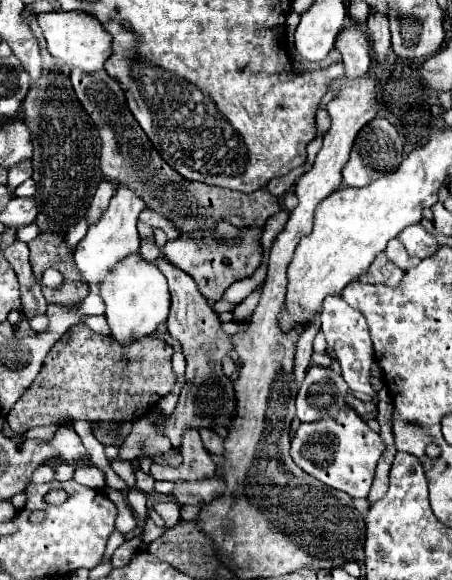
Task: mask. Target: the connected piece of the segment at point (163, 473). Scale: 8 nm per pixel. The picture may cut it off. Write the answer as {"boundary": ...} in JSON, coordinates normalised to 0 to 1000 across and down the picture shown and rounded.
{"boundary":[[[412,740],[398,760],[398,781],[407,788],[403,802],[394,809],[372,809],[358,802],[336,802],[332,819],[341,826],[367,826],[367,829],[429,829],[447,822],[473,822],[478,802],[465,791],[465,781],[447,771],[442,750],[434,740]]]}

